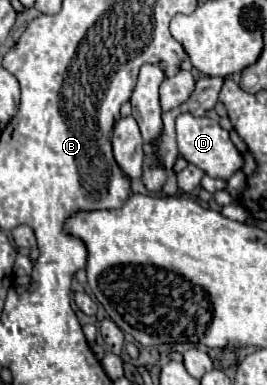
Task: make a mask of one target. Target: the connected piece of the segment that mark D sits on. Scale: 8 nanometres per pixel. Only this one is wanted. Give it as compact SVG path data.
M181 113L175 119L177 129L177 143L179 143L179 155L187 161L203 169L207 175L217 179L229 179L237 169L243 165L243 157L235 149L235 145L229 139L229 133L219 127L215 119L209 117L195 117L191 113Z

